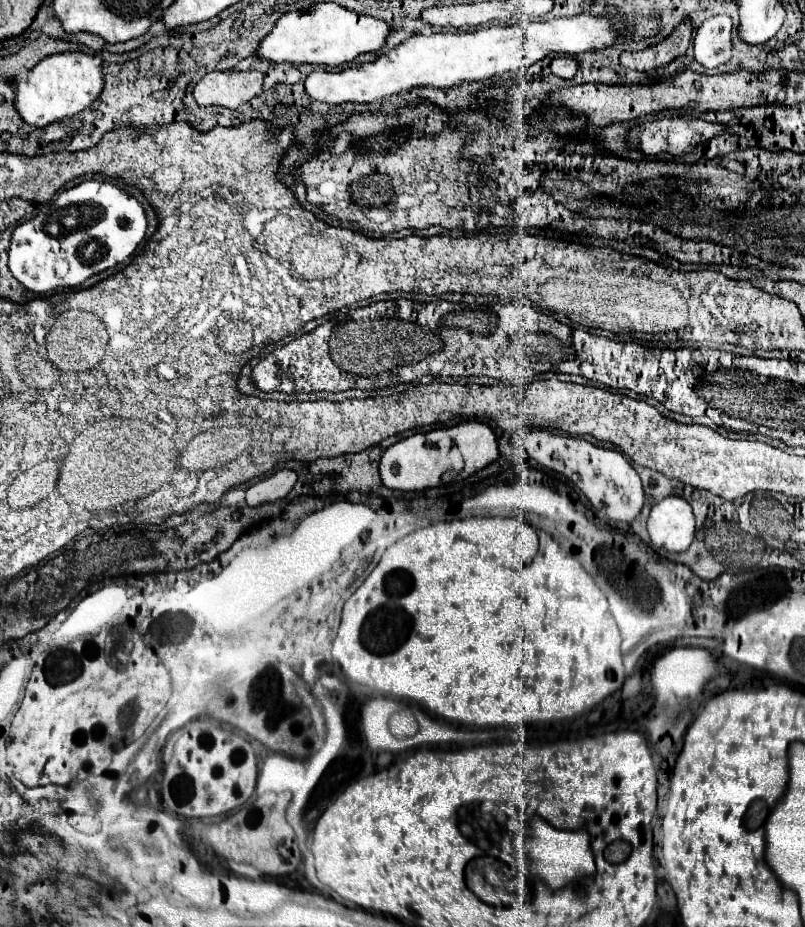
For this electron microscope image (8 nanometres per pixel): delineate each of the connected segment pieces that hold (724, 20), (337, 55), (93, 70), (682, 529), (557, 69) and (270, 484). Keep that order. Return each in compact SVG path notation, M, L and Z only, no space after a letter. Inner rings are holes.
M713 15L697 27L693 39L693 59L707 69L729 61L731 57L731 29L727 15Z
M317 3L307 11L285 13L273 27L273 31L261 41L259 55L271 63L319 63L319 65L343 65L353 61L361 53L377 51L385 45L391 27L387 21L373 15L359 15L347 7L335 3Z
M59 53L41 59L29 73L25 73L17 85L15 107L25 123L31 127L47 127L49 123L73 117L87 109L103 91L103 59L99 55L85 53Z
M669 495L651 507L647 529L653 547L671 553L689 549L695 537L695 517L691 505L677 495Z
M555 57L551 61L551 71L561 79L571 79L577 71L577 61L573 61L571 57Z
M281 469L253 485L249 485L245 489L245 499L251 507L257 507L261 503L269 503L269 501L277 501L283 499L295 485L297 481L297 473L291 469Z

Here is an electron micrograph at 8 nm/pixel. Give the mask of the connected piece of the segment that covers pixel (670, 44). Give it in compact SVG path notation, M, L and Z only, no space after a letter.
M681 23L667 39L663 39L657 45L651 45L647 49L635 51L635 53L623 51L621 61L623 61L623 65L631 65L631 61L639 61L639 57L657 57L657 61L673 61L687 51L691 33L693 33L693 25Z

